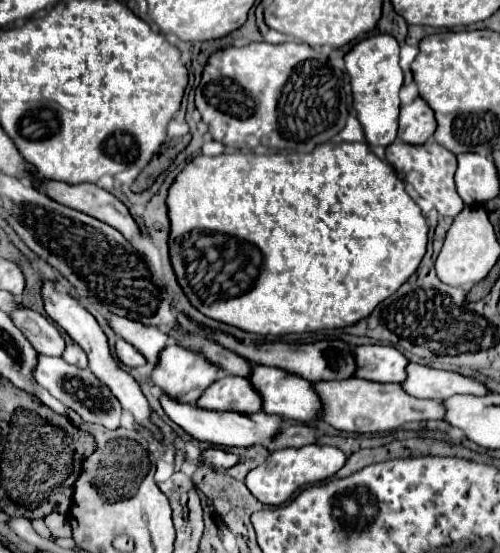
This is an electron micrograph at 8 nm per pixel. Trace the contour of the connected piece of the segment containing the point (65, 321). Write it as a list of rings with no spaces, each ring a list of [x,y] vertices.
[[[44,280],[42,294],[44,294],[44,306],[46,306],[48,316],[50,316],[60,328],[64,328],[64,330],[68,332],[68,336],[70,336],[76,344],[80,344],[80,346],[84,348],[84,352],[86,352],[86,356],[88,356],[88,362],[90,362],[90,370],[110,388],[110,392],[120,400],[120,404],[122,404],[124,408],[128,408],[128,410],[134,414],[134,418],[136,418],[138,424],[150,428],[150,430],[154,432],[154,436],[156,436],[158,440],[162,440],[160,430],[150,422],[150,406],[148,406],[148,400],[144,398],[144,394],[142,394],[138,382],[112,358],[110,348],[108,348],[106,334],[102,332],[102,328],[100,328],[100,324],[96,322],[96,318],[94,318],[88,310],[84,310],[74,298],[58,294],[58,292],[54,290],[54,284],[48,282],[48,280]]]

